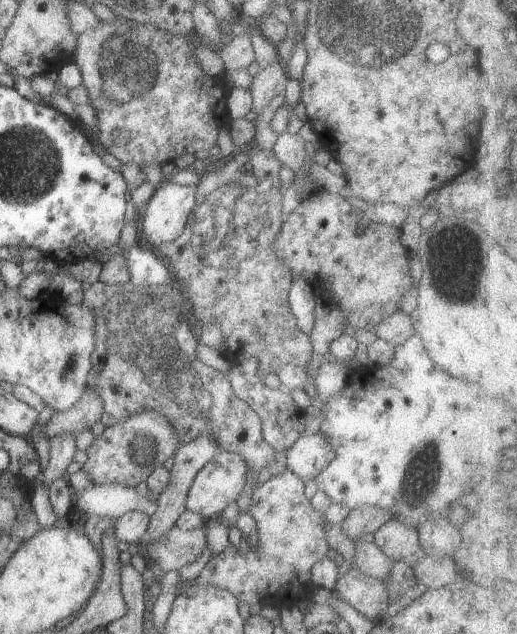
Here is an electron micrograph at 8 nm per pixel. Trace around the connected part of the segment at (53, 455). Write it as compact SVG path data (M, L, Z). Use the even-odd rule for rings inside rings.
M58 437L49 440L50 459L46 469L41 471L40 480L44 486L50 485L52 481L65 477L66 467L73 461L74 454L77 452L76 439L74 437Z

